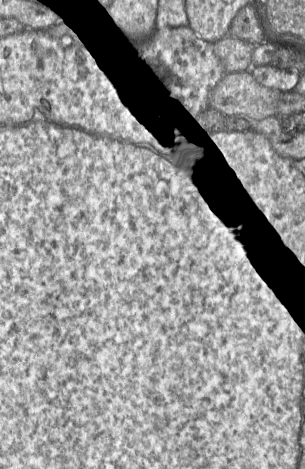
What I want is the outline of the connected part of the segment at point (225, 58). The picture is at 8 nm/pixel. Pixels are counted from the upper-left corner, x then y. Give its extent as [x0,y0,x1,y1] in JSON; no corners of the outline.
[213,35,257,73]

